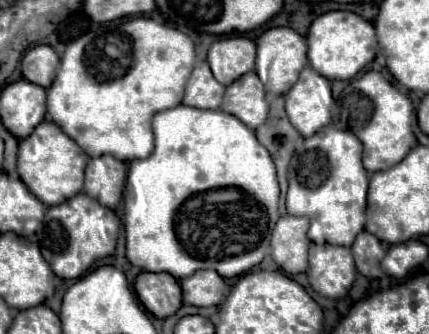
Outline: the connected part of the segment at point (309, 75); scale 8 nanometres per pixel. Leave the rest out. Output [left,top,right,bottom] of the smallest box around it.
[284,67,335,137]

